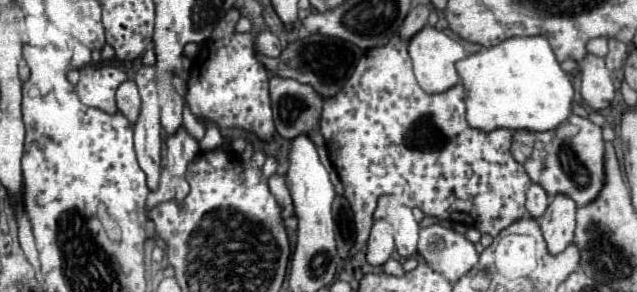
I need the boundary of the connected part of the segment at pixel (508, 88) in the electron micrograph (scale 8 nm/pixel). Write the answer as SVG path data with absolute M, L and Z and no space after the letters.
M525 36L525 38L509 38L497 46L479 50L455 64L463 86L465 86L465 102L467 102L467 122L473 128L483 128L485 132L495 128L511 128L511 130L531 130L545 132L557 128L571 114L573 104L573 84L569 76L561 68L559 62L543 36Z

